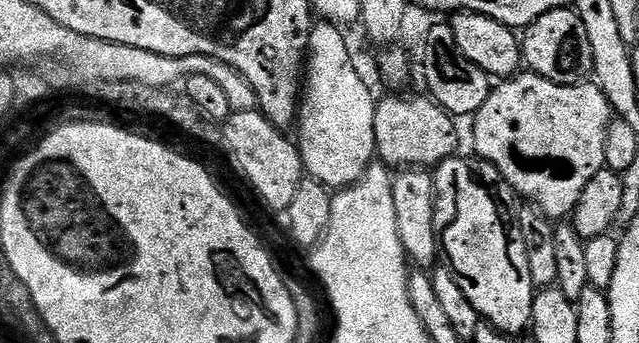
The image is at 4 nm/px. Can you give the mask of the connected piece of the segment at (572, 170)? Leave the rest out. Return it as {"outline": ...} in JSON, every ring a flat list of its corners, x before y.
{"outline":[[529,65,515,66,512,72,509,72,502,80,498,81,500,83,495,82,493,86,491,86,488,97,484,101,484,105,480,105,478,114,473,116,472,119,472,124,474,123,475,149,478,150,484,158,491,159,491,161,507,175,505,178,509,180,515,188,518,186,520,190,527,191,527,196,533,197,546,209,569,208,580,197,580,192,583,191,584,185,588,185,588,181,593,175,600,173,600,169,607,166,608,163,608,133,612,133,614,124,619,118,619,108,613,102,610,95,607,94,606,85,601,74,585,75,586,74,583,74,581,77,578,77,583,77,583,79,575,78,573,81,559,81,557,79,550,79,547,75,541,75,539,71,533,71]]}

